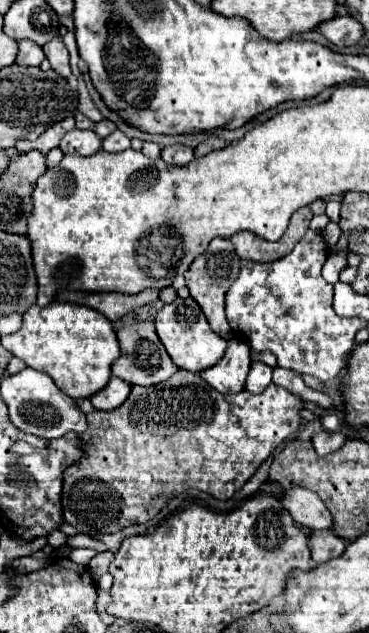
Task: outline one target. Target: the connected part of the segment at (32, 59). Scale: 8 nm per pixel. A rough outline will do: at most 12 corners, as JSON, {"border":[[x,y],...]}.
{"border":[[20,41],[16,65],[40,65],[42,47]]}

